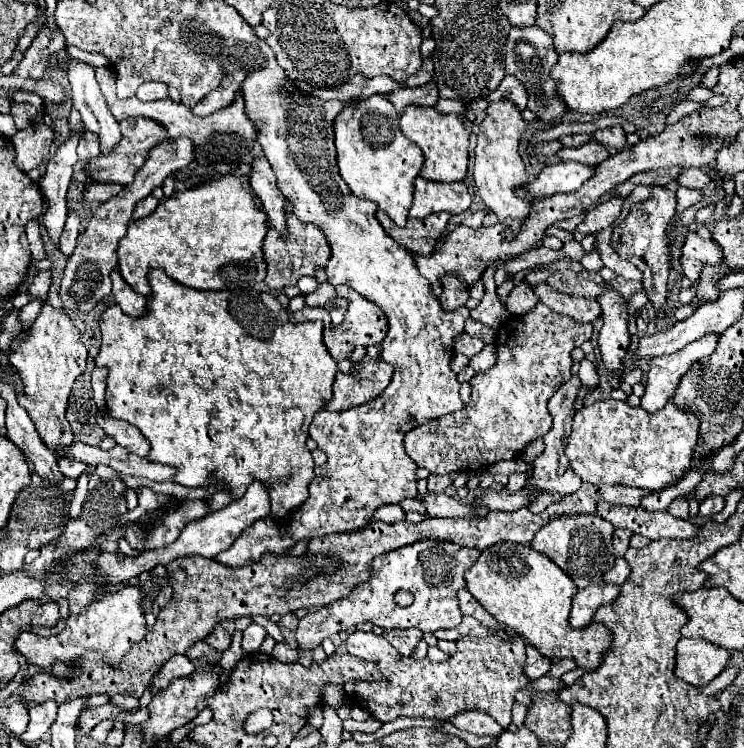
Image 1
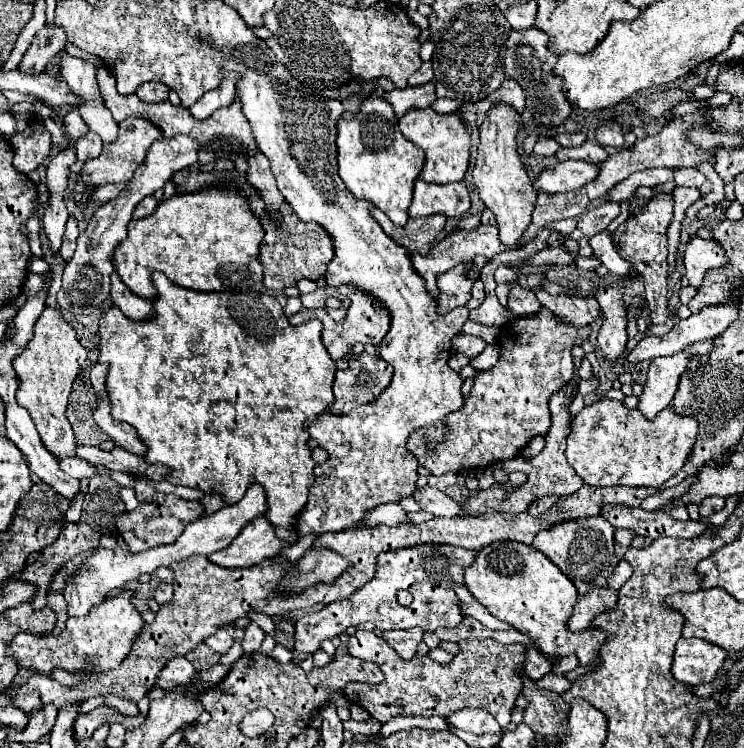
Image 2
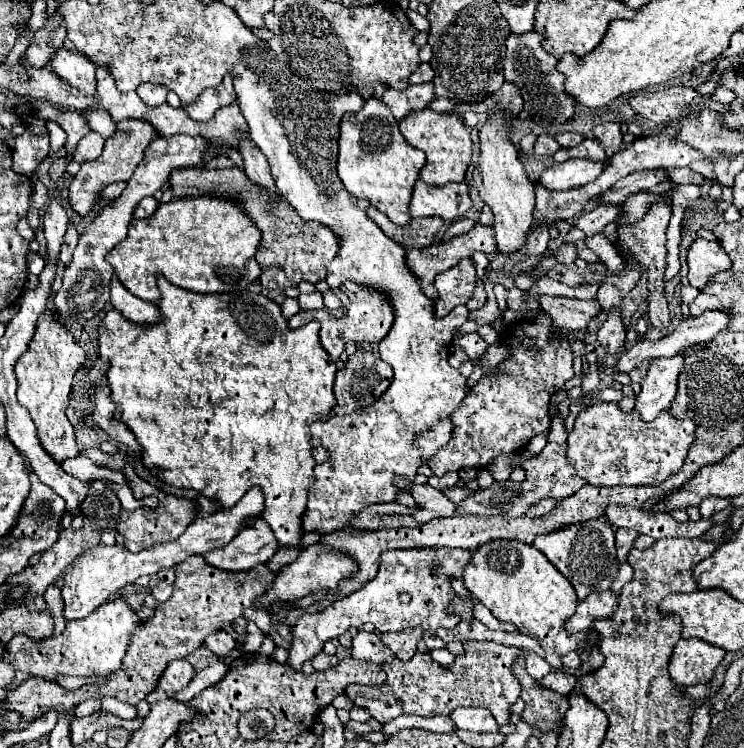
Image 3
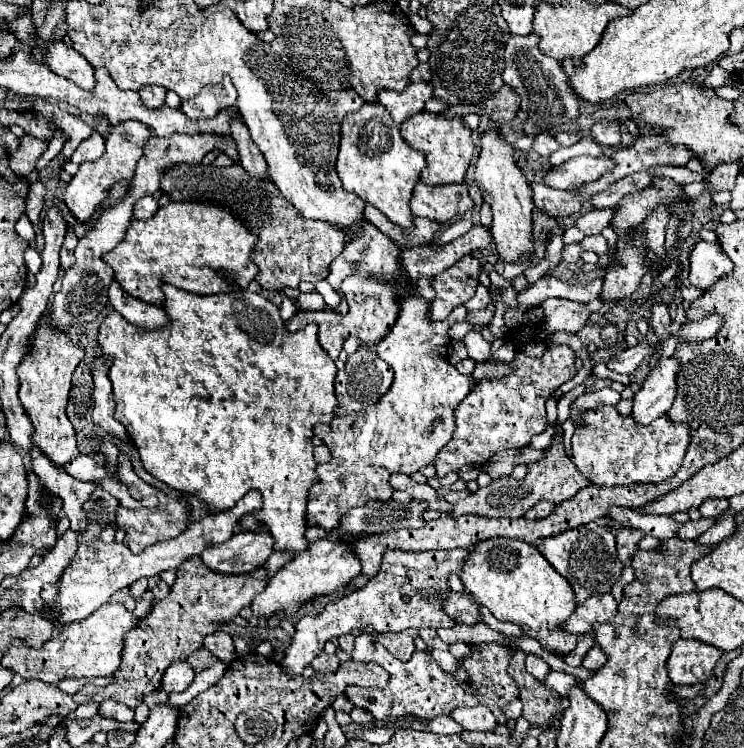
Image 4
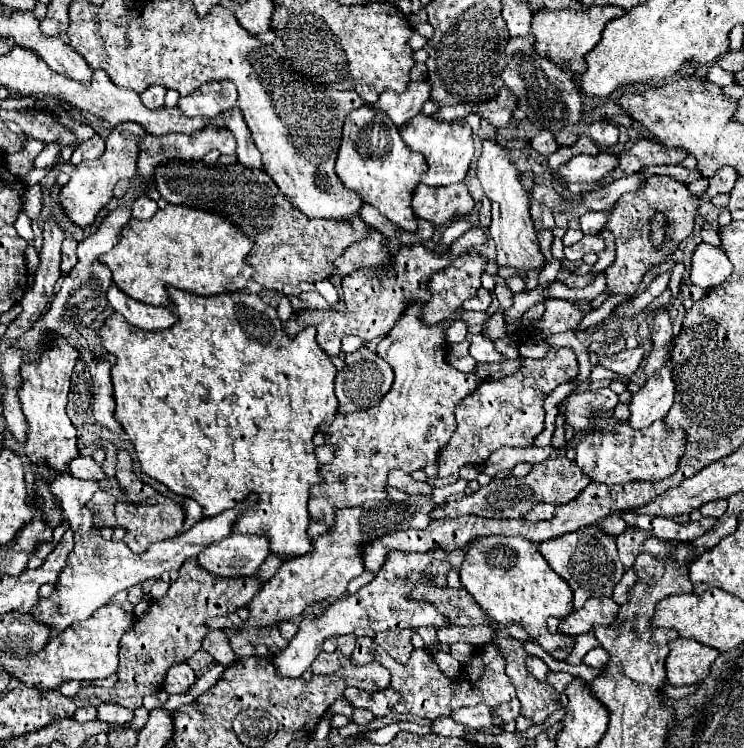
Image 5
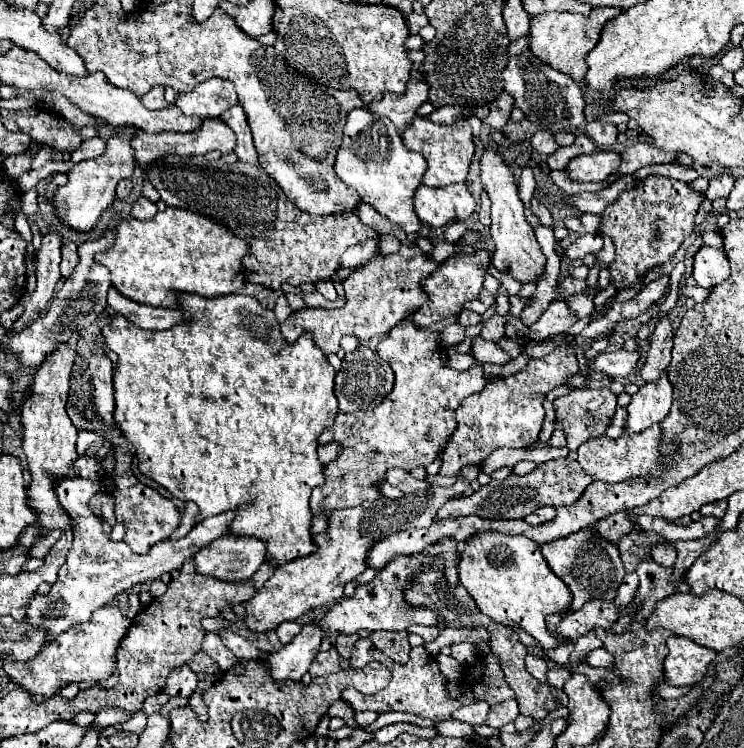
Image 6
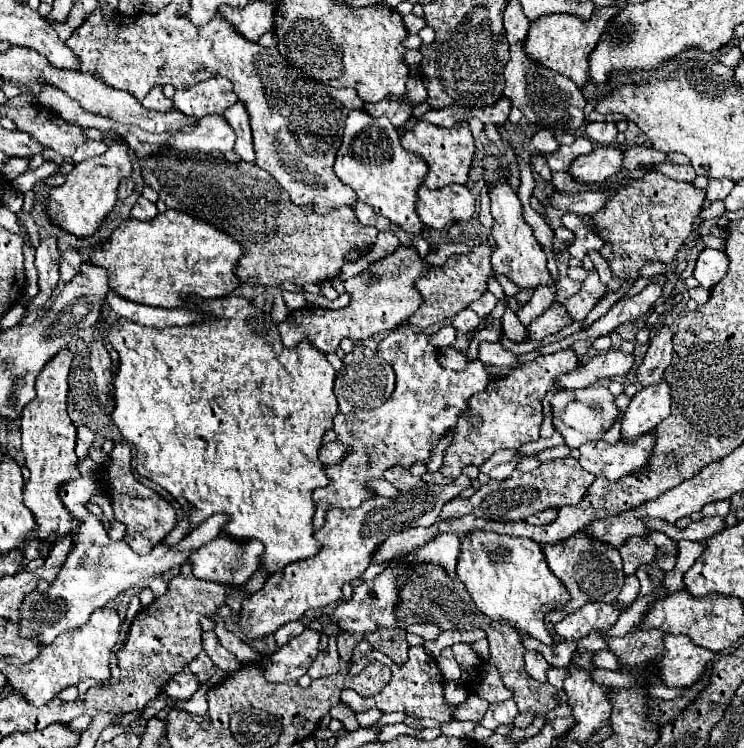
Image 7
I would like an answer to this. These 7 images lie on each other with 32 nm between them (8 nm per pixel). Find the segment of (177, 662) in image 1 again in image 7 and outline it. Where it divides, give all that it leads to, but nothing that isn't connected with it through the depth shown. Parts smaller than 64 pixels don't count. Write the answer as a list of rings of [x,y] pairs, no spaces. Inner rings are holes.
[[[184,666],[180,674],[174,674],[170,682],[164,686],[164,692],[174,700],[190,700],[196,690],[198,690],[198,678],[188,670],[188,666]]]

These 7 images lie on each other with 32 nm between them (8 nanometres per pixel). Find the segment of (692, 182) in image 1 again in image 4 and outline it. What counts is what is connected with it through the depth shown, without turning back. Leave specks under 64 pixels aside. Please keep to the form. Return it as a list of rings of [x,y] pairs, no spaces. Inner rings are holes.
[[[656,166],[650,168],[648,174],[656,174],[656,176],[670,176],[672,180],[676,180],[678,184],[690,184],[690,182],[700,182],[704,180],[702,174],[696,174],[684,166]]]

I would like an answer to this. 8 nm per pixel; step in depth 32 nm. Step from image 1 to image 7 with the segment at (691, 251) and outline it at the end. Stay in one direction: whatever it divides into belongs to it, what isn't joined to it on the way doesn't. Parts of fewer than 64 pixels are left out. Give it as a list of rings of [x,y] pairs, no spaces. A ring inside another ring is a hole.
[[[704,248],[698,256],[698,262],[694,268],[694,278],[700,282],[700,286],[712,288],[714,282],[718,282],[722,278],[722,274],[726,274],[726,270],[728,270],[726,254],[720,250]]]

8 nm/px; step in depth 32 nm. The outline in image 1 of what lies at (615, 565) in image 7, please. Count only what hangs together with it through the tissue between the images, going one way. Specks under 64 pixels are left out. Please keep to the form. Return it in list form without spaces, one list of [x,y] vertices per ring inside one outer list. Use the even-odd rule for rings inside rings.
[[[558,516],[552,518],[532,540],[532,548],[546,554],[552,562],[556,562],[578,586],[578,590],[584,590],[592,584],[602,584],[604,572],[608,572],[614,562],[614,550],[612,550],[612,532],[614,528],[610,522],[602,520],[600,516]]]

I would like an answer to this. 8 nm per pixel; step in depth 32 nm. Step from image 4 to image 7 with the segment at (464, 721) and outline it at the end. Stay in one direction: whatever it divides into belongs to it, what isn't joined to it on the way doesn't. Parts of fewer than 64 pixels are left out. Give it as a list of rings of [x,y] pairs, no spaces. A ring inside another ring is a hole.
[[[470,694],[464,704],[460,704],[460,706],[454,708],[454,714],[452,716],[456,720],[480,722],[484,718],[484,714],[486,714],[486,708],[488,708],[488,702],[486,700],[478,698],[478,694]]]

